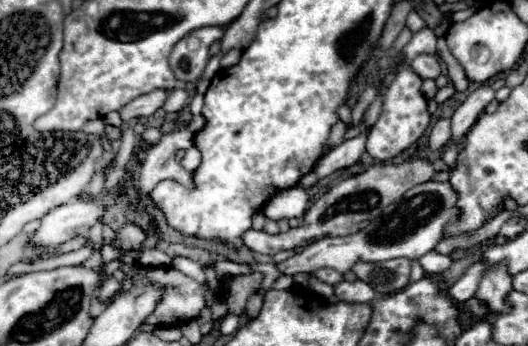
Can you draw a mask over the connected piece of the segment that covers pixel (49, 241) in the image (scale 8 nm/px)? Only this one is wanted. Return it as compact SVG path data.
M70 201L46 213L42 217L42 225L36 235L30 239L34 247L50 247L62 245L72 237L88 235L96 221L100 221L106 213L106 205L96 201Z

